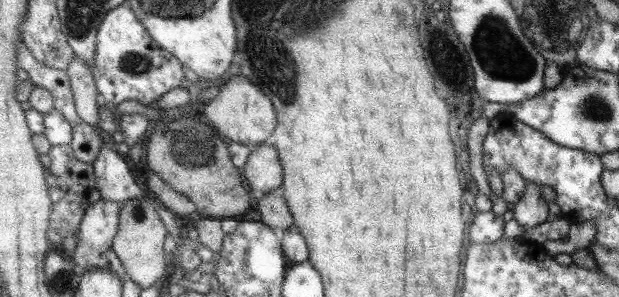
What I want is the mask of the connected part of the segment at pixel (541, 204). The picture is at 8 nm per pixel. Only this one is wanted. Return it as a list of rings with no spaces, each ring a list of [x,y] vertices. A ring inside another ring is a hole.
[[[532,181],[526,183],[524,194],[513,209],[514,220],[526,231],[534,230],[548,221],[550,210],[541,187],[542,185]]]

